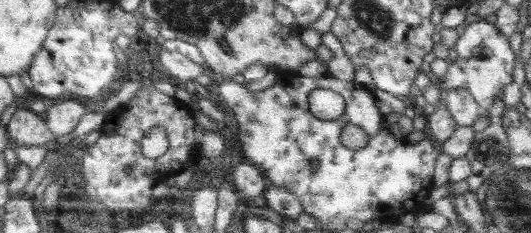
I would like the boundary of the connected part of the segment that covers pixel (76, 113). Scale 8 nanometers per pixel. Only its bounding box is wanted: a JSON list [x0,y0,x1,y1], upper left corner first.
[44,99,88,138]

